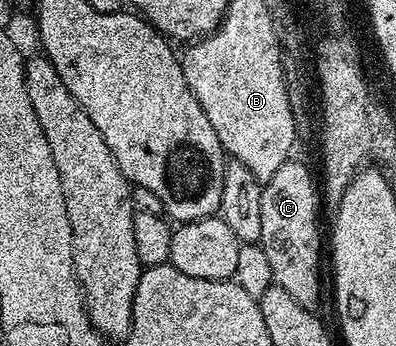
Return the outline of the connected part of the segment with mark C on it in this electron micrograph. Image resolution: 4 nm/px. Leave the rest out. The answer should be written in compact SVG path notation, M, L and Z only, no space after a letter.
M291 158L272 174L270 180L261 185L262 197L260 198L261 211L261 245L264 254L268 254L268 263L272 265L272 274L274 275L274 284L279 288L288 290L300 306L311 310L317 309L318 295L322 292L322 276L318 273L318 263L324 260L324 236L318 229L318 208L320 210L320 184L310 173L310 168L306 164L301 164L297 158Z

